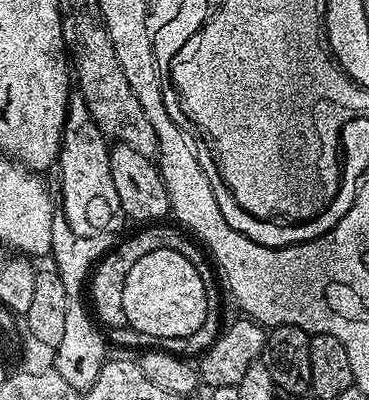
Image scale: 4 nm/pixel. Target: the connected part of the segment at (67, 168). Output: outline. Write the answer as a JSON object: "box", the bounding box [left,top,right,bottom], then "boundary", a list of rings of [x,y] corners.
{"box":[56,114,115,224],"boundary":[[[71,114],[65,115],[65,132],[61,135],[61,154],[57,157],[56,171],[61,171],[61,200],[59,196],[59,207],[62,210],[69,210],[67,214],[73,214],[69,218],[79,218],[83,224],[95,224],[101,222],[101,210],[107,206],[109,190],[115,186],[111,179],[111,162],[109,161],[110,145],[107,138],[99,130],[99,126],[92,118],[83,114],[81,118],[75,118]]]}

